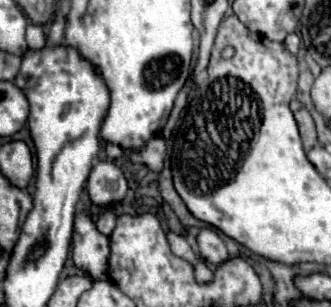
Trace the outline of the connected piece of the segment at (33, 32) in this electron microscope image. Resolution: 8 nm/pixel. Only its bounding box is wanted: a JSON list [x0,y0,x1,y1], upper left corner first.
[26,22,46,48]

